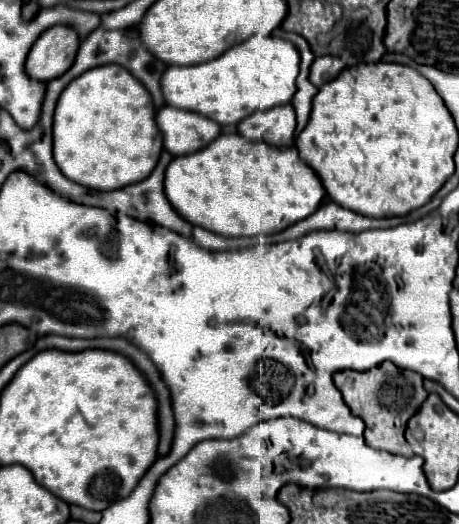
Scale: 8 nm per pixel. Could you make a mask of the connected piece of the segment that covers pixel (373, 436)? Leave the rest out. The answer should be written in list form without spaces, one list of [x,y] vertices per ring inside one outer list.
[[[384,361],[382,365],[378,365],[370,371],[348,369],[348,371],[338,371],[334,375],[334,383],[340,389],[346,405],[352,409],[354,415],[362,417],[366,423],[366,431],[364,431],[366,443],[374,449],[382,449],[382,451],[388,451],[394,455],[404,455],[404,457],[414,455],[404,437],[406,421],[420,409],[420,405],[428,397],[422,381],[424,381],[424,377],[418,375],[416,371],[400,369],[390,361]]]

